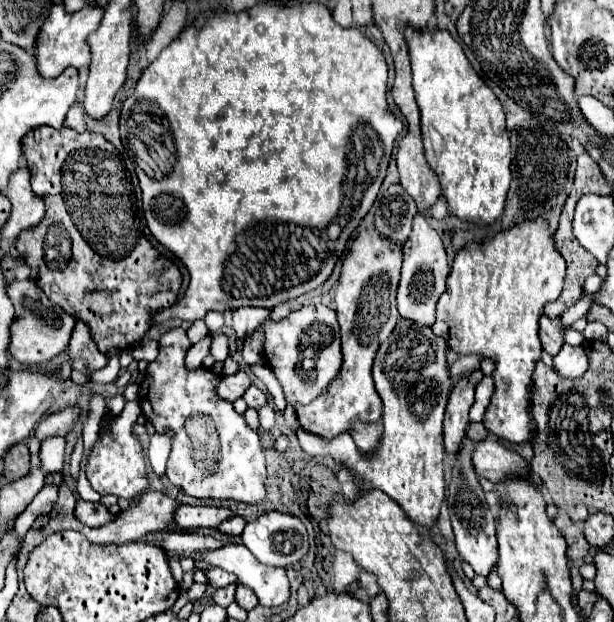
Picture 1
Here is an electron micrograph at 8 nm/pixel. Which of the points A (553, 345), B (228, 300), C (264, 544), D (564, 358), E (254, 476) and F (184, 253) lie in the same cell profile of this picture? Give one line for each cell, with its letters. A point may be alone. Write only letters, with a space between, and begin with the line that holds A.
A
B F
C
D
E

